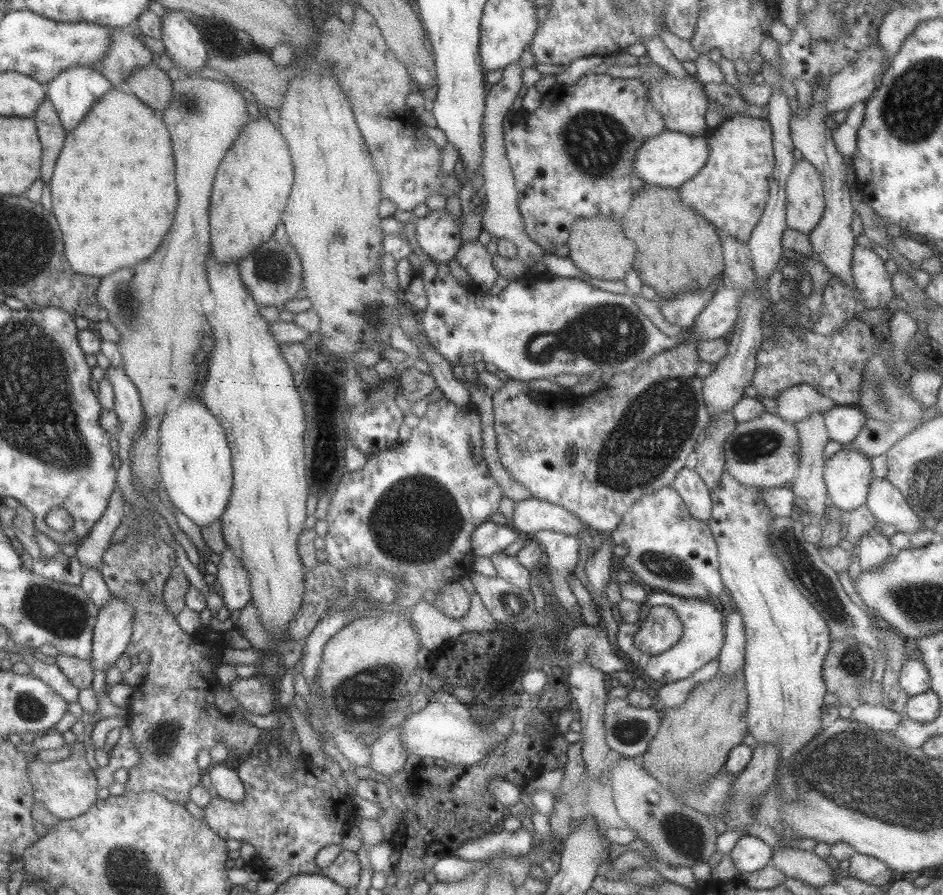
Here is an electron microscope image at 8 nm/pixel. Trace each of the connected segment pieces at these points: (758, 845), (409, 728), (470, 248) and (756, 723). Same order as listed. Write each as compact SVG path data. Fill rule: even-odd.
M742 835L736 839L736 844L729 852L729 856L737 872L755 872L770 864L773 852L773 848L761 839Z
M443 690L431 692L428 703L423 710L409 712L399 725L401 735L399 742L403 744L407 754L413 754L421 759L443 759L445 764L461 764L471 766L479 763L487 751L491 751L499 741L505 741L511 730L511 718L499 716L489 726L481 726L473 722L469 710L459 704L459 700Z
M471 240L471 242L462 242L454 258L471 277L471 282L479 285L481 294L489 294L491 285L499 276L492 266L492 253L481 246L478 240Z
M723 472L720 476L718 485L710 491L710 501L711 501L711 515L709 518L708 527L712 532L712 536L715 539L717 550L718 550L718 571L724 584L725 588L730 590L731 598L733 599L733 604L737 610L741 613L743 617L743 626L746 636L745 643L745 652L744 652L744 665L742 666L742 671L744 674L744 685L746 690L746 702L747 702L747 712L745 717L747 718L747 730L751 734L753 739L755 739L756 746L759 745L775 745L777 750L779 750L779 762L776 764L777 770L775 770L775 777L777 780L777 785L779 785L779 791L781 791L782 800L786 802L796 802L795 796L795 784L793 784L793 778L791 778L791 770L789 766L793 761L793 755L799 753L811 739L817 733L817 730L824 728L821 720L821 707L823 706L823 695L826 693L825 683L822 679L822 664L826 655L826 652L829 648L830 643L830 630L826 625L823 617L807 602L807 599L797 590L797 587L791 582L789 576L786 575L783 565L780 563L780 560L773 554L773 551L770 549L770 542L768 542L768 526L770 522L773 521L775 517L769 515L769 509L764 505L764 502L760 499L759 496L760 489L753 488L751 486L743 486L736 482L734 478L731 478L726 472Z

